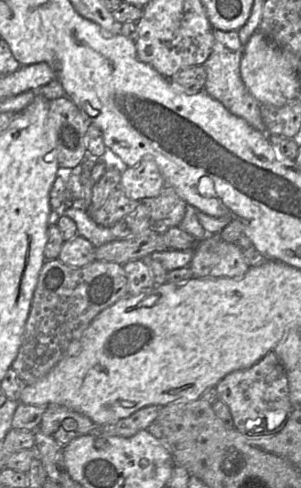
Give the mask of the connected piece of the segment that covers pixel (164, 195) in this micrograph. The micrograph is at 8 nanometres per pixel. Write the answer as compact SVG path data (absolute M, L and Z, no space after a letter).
M165 186L157 197L138 201L148 202L152 229L158 233L178 226L185 216L187 203L171 186Z

